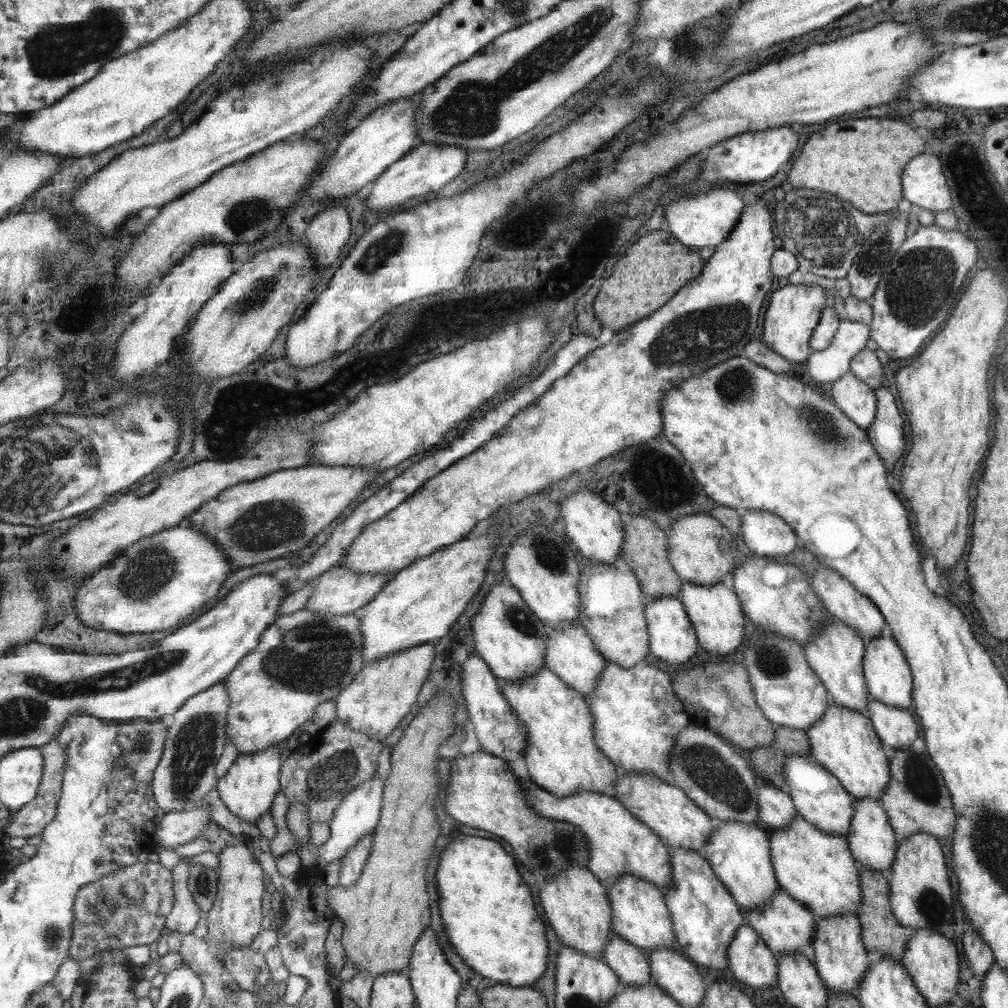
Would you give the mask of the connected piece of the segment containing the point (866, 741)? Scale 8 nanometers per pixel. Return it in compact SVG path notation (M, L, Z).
M829 705L821 721L805 733L811 748L810 758L831 772L852 797L859 800L868 797L876 801L882 798L890 782L889 752L865 714Z

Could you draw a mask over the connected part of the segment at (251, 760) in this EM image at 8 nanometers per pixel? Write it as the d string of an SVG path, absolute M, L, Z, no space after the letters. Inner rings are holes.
M271 746L267 750L257 750L257 752L249 752L247 756L239 756L229 772L219 778L217 789L221 800L233 814L240 816L241 820L249 824L257 824L259 818L263 818L262 816L271 811L274 800L282 788L281 775L284 766L281 760L282 747Z

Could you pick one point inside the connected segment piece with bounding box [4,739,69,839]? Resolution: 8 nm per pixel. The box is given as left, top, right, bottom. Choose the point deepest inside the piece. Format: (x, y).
(32, 820)

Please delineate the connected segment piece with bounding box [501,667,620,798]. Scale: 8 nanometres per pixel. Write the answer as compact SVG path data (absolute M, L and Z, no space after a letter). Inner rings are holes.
M546 667L542 668L535 676L532 676L521 683L509 683L501 682L503 696L509 700L509 704L513 706L515 714L519 716L519 720L524 722L526 731L528 732L528 741L527 741L527 753L523 755L525 763L527 764L527 769L529 770L530 778L532 781L541 788L550 791L555 796L573 796L574 794L581 794L582 792L601 792L601 793L611 793L614 782L619 777L619 771L613 764L613 762L600 750L596 742L596 728L595 728L595 716L589 708L589 703L585 696L577 692L576 689L573 689L572 686L565 683L560 676L557 676L557 673L554 673L552 670L547 669Z

